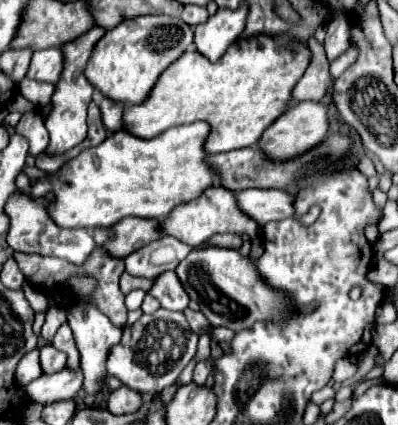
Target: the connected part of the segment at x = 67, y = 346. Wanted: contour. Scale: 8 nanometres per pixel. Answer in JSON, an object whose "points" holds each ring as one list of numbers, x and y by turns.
{"points":[[68,322,62,324,62,328,56,332,56,338,52,342,56,348,60,348,62,352,68,354,68,364,70,368,78,368,80,364,80,354,78,354,78,348,74,344,74,336,72,336,72,330,68,326]]}

